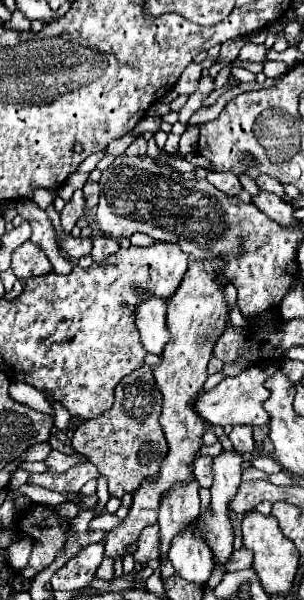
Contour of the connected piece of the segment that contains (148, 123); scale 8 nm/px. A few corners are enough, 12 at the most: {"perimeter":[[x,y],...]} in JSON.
{"perimeter":[[144,117],[131,131],[142,135],[160,130],[162,119]]}

